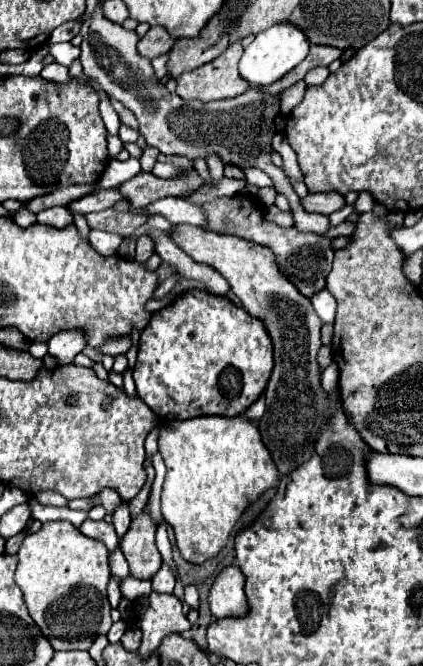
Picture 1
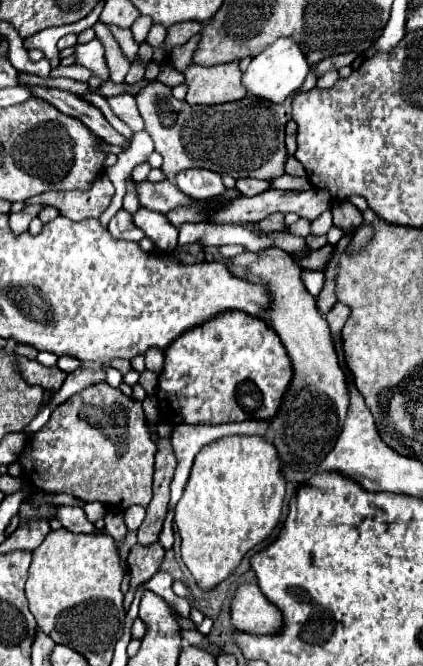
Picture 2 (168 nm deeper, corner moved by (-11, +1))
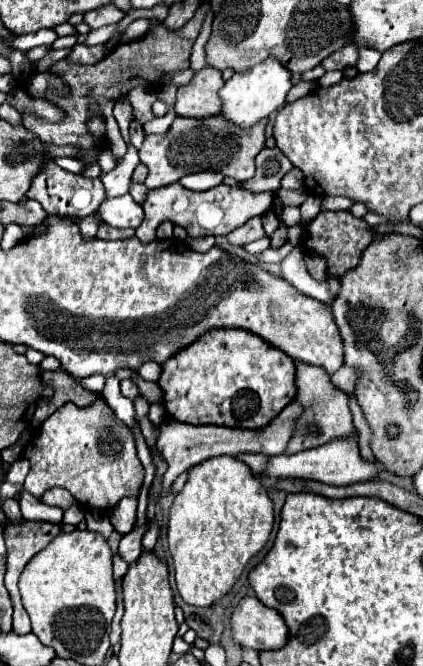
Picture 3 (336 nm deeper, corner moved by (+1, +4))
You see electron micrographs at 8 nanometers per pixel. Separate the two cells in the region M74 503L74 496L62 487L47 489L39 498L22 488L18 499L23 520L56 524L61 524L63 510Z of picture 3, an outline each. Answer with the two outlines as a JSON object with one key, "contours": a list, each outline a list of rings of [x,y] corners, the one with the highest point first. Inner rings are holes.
{"contours":[[[[54,487],[47,489],[40,497],[46,505],[60,507],[60,509],[68,509],[72,504],[76,503],[74,496],[62,487]]],[[[22,488],[18,504],[23,520],[44,521],[56,524],[61,524],[63,521],[63,509],[46,505],[40,498],[34,497],[34,495],[30,494],[26,489]]]]}

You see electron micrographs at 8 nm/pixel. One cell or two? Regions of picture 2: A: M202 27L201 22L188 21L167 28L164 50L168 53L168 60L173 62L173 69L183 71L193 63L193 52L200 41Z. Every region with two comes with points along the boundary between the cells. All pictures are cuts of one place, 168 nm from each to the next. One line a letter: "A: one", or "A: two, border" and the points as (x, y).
A: two, border (198, 35), (196, 34), (168, 54)

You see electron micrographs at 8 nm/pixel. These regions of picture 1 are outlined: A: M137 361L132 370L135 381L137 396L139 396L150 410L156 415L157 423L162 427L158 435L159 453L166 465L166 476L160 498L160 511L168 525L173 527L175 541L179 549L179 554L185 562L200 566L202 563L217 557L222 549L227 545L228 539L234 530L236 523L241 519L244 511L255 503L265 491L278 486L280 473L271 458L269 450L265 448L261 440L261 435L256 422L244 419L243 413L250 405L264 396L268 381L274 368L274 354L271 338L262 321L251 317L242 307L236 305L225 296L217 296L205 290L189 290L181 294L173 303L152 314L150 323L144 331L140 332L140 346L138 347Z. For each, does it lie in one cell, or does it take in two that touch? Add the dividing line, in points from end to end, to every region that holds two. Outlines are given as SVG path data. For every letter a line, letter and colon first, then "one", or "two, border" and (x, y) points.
A: two, border (241, 416), (201, 415), (184, 420), (175, 419), (162, 425)

